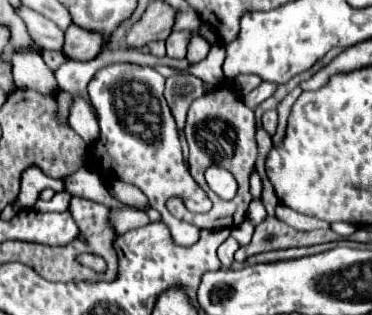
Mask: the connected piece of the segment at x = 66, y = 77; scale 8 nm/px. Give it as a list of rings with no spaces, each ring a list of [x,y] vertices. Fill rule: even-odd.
[[[112,49],[112,51],[104,51],[100,53],[96,59],[86,61],[86,63],[76,63],[76,61],[66,61],[64,65],[60,65],[58,71],[54,71],[60,89],[82,97],[86,103],[90,103],[86,87],[90,83],[90,77],[94,77],[94,73],[98,69],[102,69],[104,65],[116,63],[116,61],[128,61],[128,51],[122,49]]]

